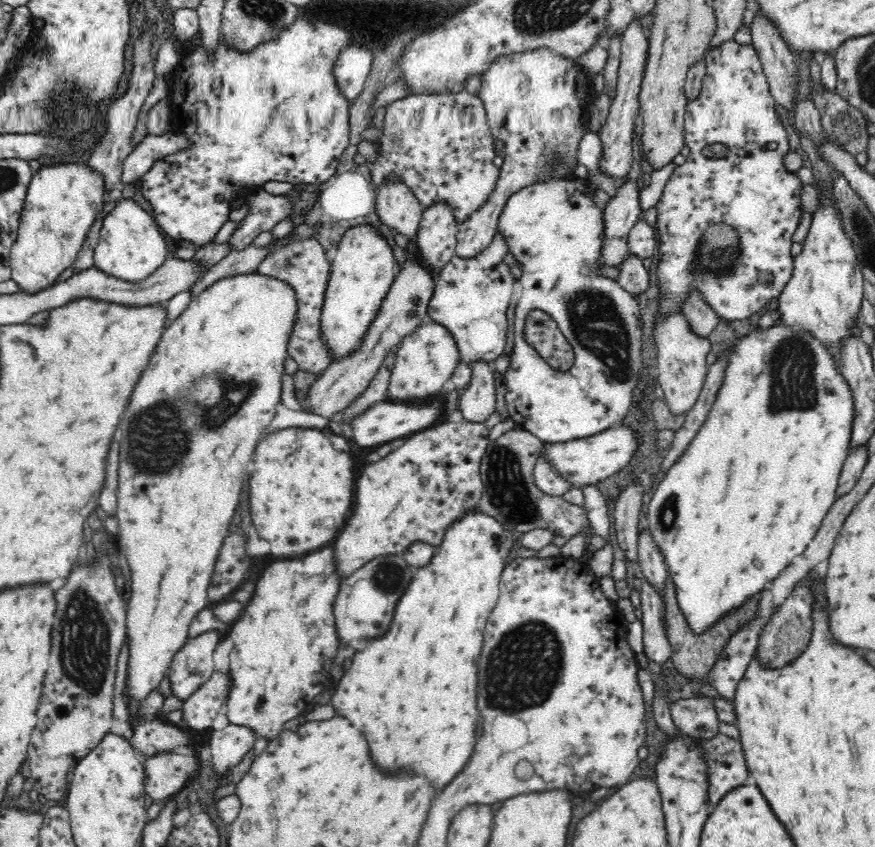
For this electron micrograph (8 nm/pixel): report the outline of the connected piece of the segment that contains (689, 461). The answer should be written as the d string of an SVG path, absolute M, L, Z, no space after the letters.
M775 323L767 329L758 327L747 335L737 338L734 350L728 358L728 366L724 383L712 408L688 445L682 456L665 472L663 480L658 484L648 507L648 527L652 540L664 557L667 573L675 586L676 598L680 610L684 613L688 626L694 634L704 634L712 624L740 608L750 596L760 593L768 580L774 580L796 555L808 548L810 541L818 532L822 521L830 511L830 507L838 498L836 489L844 461L851 451L850 437L854 416L853 398L848 383L839 372L838 361L832 356L832 351L814 338L807 330L799 326L784 326Z

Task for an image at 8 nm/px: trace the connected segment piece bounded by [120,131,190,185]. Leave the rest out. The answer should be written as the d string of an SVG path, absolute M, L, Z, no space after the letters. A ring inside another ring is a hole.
M168 131L162 136L146 135L124 159L120 185L138 182L153 162L186 148L190 148L190 139L184 134Z

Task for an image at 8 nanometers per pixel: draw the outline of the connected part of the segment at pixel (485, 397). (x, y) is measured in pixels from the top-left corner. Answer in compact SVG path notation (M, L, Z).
M483 360L472 362L470 368L472 379L470 385L461 390L460 412L463 420L482 424L494 414L497 405L494 369Z

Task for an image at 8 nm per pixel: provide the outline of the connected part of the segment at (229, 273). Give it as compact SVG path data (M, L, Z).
M278 240L272 241L263 248L256 248L254 245L251 245L245 250L230 252L226 258L222 258L217 264L208 269L208 272L202 274L196 280L196 284L189 288L189 293L191 296L196 297L200 292L204 292L206 288L210 288L212 284L218 282L218 280L254 273L256 268L271 253L271 250L276 245L276 241Z

